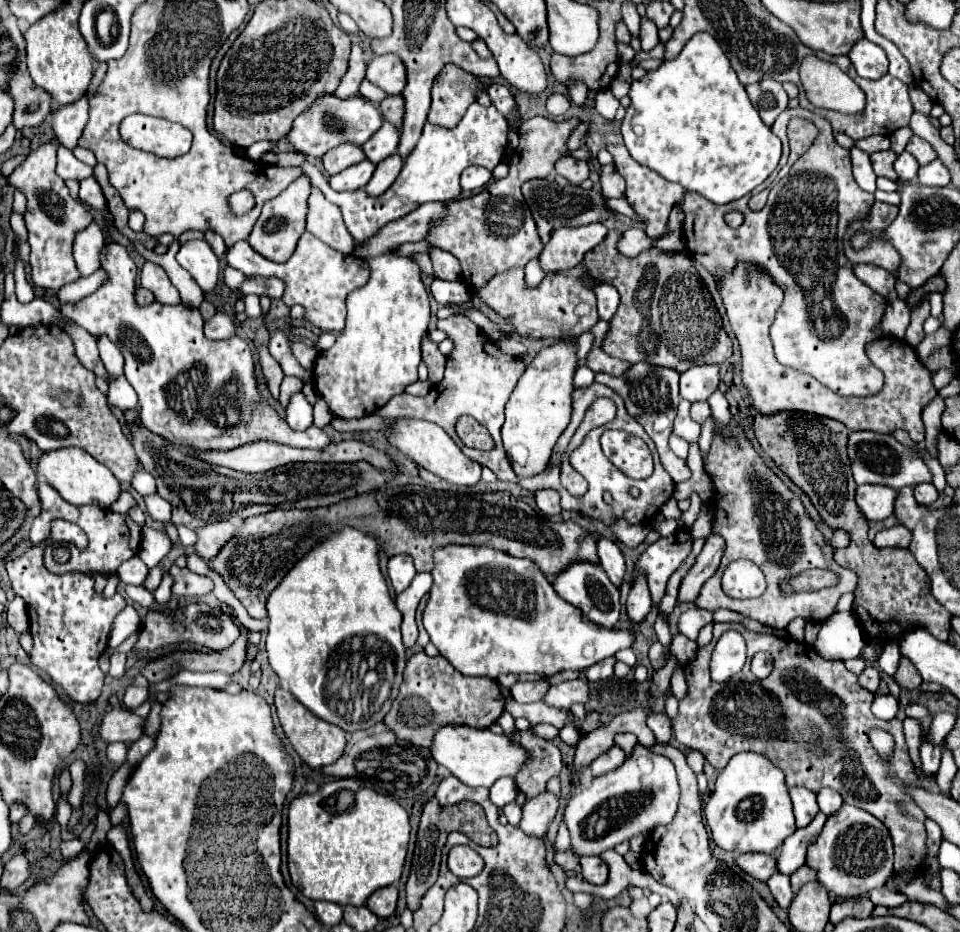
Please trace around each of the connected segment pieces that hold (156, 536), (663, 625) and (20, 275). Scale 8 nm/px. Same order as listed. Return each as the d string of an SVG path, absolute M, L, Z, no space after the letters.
M144 526L142 534L144 534L144 538L142 538L142 542L140 542L140 552L138 552L138 556L140 556L140 558L146 562L146 566L152 570L152 568L168 554L168 550L172 548L172 544L170 544L170 540L168 540L168 536L166 536L164 532L154 530L154 528L150 528L150 526Z
M658 614L658 620L656 620L656 634L658 634L658 640L660 640L664 646L670 644L672 636L670 636L670 632L668 632L668 620L666 620L664 614Z
M16 252L13 253L13 257L15 260L15 269L13 273L16 285L16 296L18 296L18 300L20 300L20 302L30 302L30 300L28 300L28 296L32 294L32 298L34 298L33 286L27 279L23 261L20 260L15 253Z

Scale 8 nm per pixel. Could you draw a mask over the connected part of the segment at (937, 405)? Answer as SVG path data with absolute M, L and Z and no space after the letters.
M936 396L922 412L922 420L924 420L925 426L925 447L937 458L936 450L936 434L942 430L941 426L941 416L944 412L944 400L940 396Z

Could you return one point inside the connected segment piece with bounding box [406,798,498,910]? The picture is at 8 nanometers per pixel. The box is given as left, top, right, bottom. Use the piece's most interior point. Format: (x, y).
(466, 817)

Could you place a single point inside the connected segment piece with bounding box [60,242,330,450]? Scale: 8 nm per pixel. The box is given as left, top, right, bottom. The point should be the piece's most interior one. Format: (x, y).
(196, 392)

